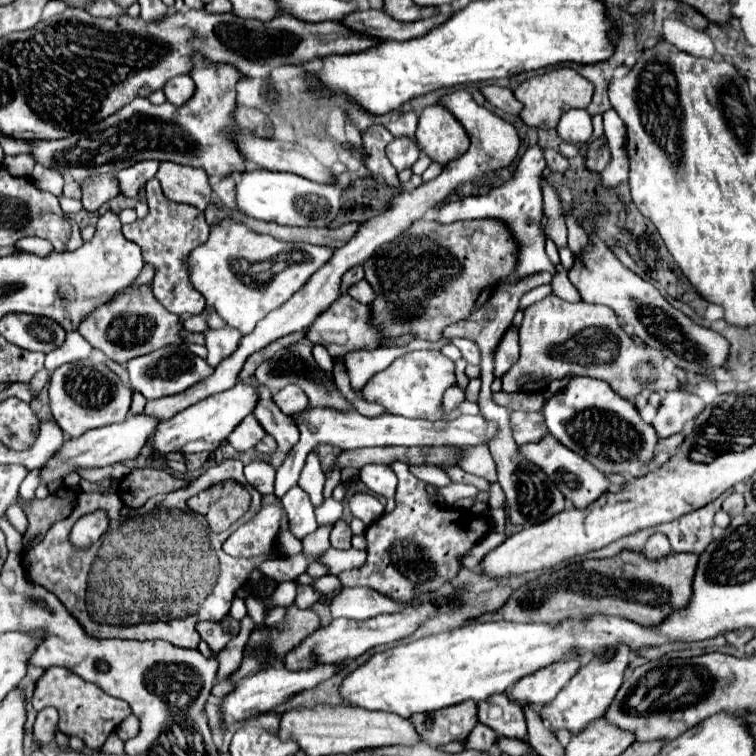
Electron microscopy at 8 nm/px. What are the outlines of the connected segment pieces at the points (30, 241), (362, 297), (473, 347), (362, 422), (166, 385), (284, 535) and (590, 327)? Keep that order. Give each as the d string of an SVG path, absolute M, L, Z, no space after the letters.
M23 238L15 244L19 250L25 250L25 252L33 252L33 254L39 254L39 256L47 256L51 254L53 246L51 242L43 240L43 238Z
M361 280L361 282L353 284L353 286L351 286L351 290L349 290L347 294L349 294L351 298L355 298L357 302L363 302L363 304L373 302L373 298L375 298L375 292L371 290L371 286L369 286L369 282L367 282L367 280Z
M453 338L453 344L461 350L463 358L469 362L469 364L479 364L481 360L481 354L479 354L479 346L469 340L469 338Z
M309 408L293 418L301 430L301 438L277 470L275 480L275 496L281 498L291 486L297 484L299 472L303 468L305 456L319 444L331 444L341 450L361 448L361 446L477 446L481 442L489 442L495 434L495 424L487 422L481 414L479 416L461 416L453 422L437 420L411 420L403 416L375 416L367 418L357 414L355 410L331 410L331 408Z
M165 346L165 348L151 352L151 354L143 354L139 358L133 358L127 362L127 370L129 370L131 388L141 392L147 400L179 394L179 392L187 390L189 386L197 384L199 380L213 374L213 368L203 358L189 352L185 346L179 346L173 350L171 350L171 346Z
M283 529L279 530L276 543L280 548L279 551L286 556L296 555L302 550L302 542Z
M549 294L525 310L519 340L521 356L503 376L505 392L543 390L553 380L575 376L599 378L627 400L633 400L647 386L655 392L679 388L679 380L665 372L665 358L647 344L635 344L633 338L623 330L615 312L607 306L585 302L571 304L555 294Z

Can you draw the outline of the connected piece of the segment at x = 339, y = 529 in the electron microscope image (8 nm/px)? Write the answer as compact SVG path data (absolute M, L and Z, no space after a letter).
M339 520L339 522L335 524L331 536L333 536L333 538L331 538L331 546L333 546L333 548L337 548L337 550L351 548L351 530L349 530L349 526L347 526L343 520Z

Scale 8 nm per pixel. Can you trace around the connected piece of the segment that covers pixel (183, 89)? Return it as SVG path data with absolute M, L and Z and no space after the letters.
M175 76L165 84L165 96L171 104L175 106L183 106L183 102L187 102L191 98L191 94L195 92L195 82L191 76Z

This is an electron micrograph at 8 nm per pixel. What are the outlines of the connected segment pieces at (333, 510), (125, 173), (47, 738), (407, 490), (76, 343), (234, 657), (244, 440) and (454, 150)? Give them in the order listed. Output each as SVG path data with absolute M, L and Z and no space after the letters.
M327 498L325 502L323 502L323 506L319 506L317 510L315 510L315 514L317 514L317 522L323 526L323 524L333 524L333 522L337 522L339 518L341 518L341 512L343 512L343 506L341 506L341 502L337 502L335 498Z
M143 160L121 170L117 175L120 192L129 198L136 197L147 180L157 174L159 165L160 162L157 160Z
M45 708L37 714L37 722L33 726L33 742L37 748L43 748L55 738L57 722L59 722L59 716L55 708Z
M391 462L389 468L399 478L395 510L381 516L365 530L367 562L365 566L341 572L341 586L369 586L399 604L417 600L421 594L437 592L461 570L461 558L491 530L489 518L471 510L437 506L421 480L417 480L405 462Z
M71 332L71 334L67 334L67 340L63 342L61 348L55 348L47 354L45 368L53 372L59 364L77 362L77 360L87 358L89 352L91 352L91 344L79 332Z
M245 616L241 620L239 634L217 654L217 662L219 662L217 676L219 678L229 678L233 674L233 670L241 666L241 658L243 658L243 652L245 652L245 646L247 646L247 640L249 640L249 634L253 632L253 628L255 628L255 622L249 616Z
M249 414L227 438L227 442L239 450L239 452L245 452L245 450L251 450L255 448L255 444L265 436L261 424L257 422L257 418L253 414Z
M437 104L427 106L421 112L415 140L421 152L443 168L469 150L469 138L463 132L463 126L455 122L453 114Z

